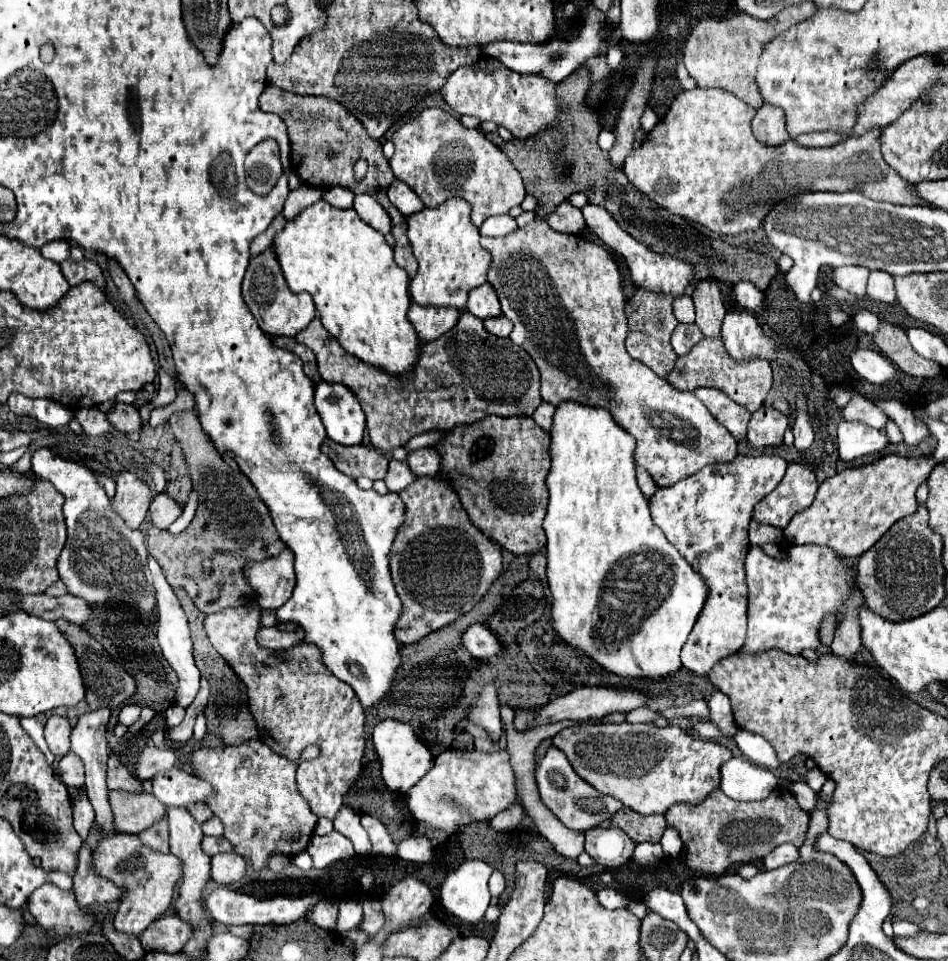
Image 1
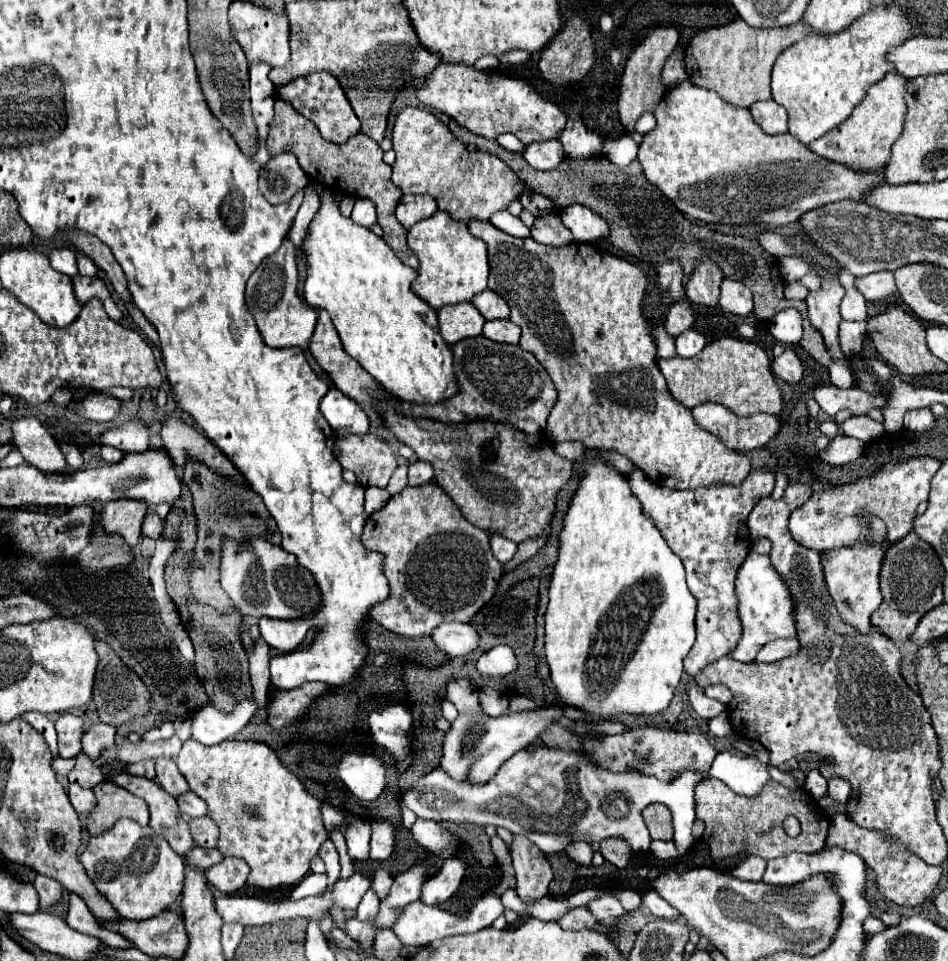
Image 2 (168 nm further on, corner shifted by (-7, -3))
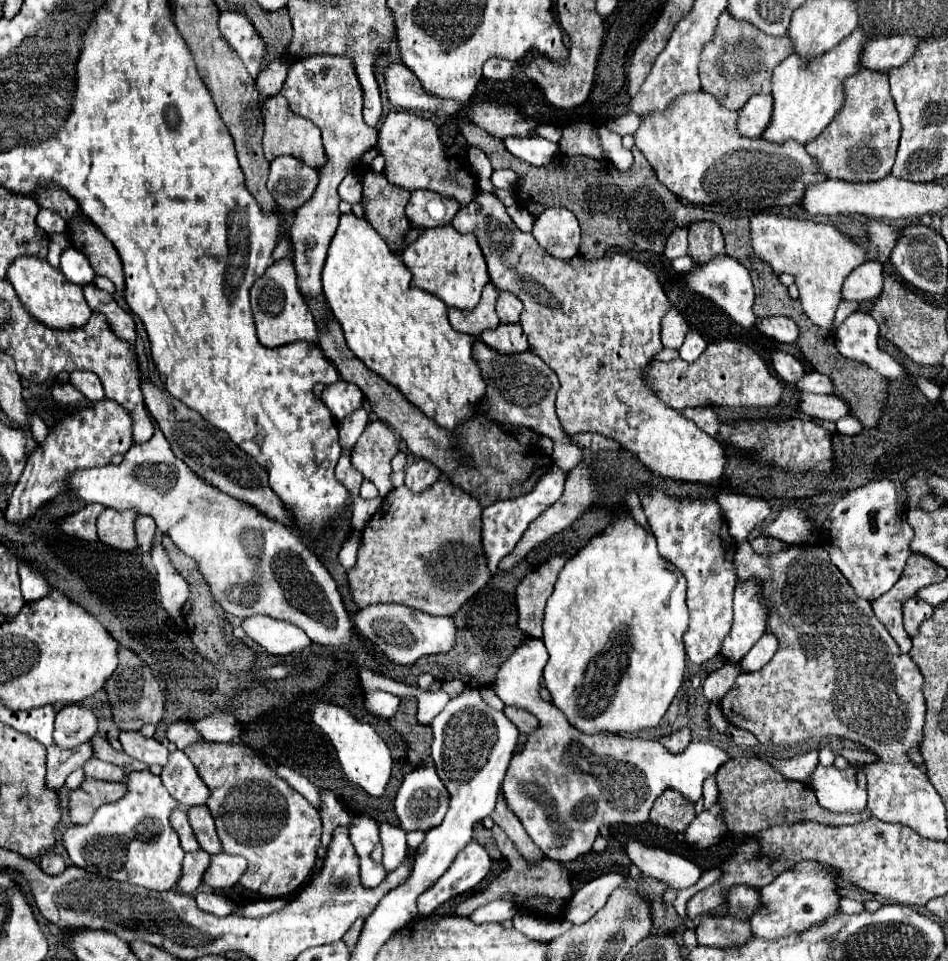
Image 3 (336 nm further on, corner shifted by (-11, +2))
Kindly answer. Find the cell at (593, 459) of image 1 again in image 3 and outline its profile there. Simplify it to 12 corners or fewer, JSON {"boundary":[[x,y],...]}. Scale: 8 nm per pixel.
{"boundary":[[617,511],[559,573],[543,683],[581,733],[659,725],[687,581]]}

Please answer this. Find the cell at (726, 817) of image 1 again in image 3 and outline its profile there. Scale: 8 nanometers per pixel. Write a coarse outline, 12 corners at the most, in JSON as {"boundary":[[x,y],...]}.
{"boundary":[[757,757],[717,771],[733,835],[817,821],[849,825],[871,817],[831,813],[811,787],[785,779]]}

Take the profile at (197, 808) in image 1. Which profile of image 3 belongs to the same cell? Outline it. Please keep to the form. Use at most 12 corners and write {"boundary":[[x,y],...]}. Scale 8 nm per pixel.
{"boundary":[[179,749],[161,781],[185,807],[203,805],[209,789]]}

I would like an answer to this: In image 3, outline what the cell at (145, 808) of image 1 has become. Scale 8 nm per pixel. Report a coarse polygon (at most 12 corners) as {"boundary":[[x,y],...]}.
{"boundary":[[85,777],[69,793],[69,819],[89,823],[95,809],[121,799],[123,783]]}

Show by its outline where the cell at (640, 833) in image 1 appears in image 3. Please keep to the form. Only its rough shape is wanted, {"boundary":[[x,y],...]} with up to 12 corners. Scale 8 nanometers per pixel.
{"boundary":[[667,789],[651,807],[649,819],[681,833],[695,817],[695,805]]}

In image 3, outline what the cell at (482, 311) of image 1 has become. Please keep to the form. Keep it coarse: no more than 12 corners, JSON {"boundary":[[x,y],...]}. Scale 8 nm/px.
{"boundary":[[499,291],[497,315],[501,323],[519,323],[521,301]]}

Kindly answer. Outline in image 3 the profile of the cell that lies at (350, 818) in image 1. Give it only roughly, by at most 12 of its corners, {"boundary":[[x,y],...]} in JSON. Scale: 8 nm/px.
{"boundary":[[379,826],[383,865],[393,871],[407,857],[405,831]]}

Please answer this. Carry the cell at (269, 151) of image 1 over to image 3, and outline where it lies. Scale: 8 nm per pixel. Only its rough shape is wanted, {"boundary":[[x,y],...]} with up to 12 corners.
{"boundary":[[283,155],[267,189],[285,213],[311,199],[319,171]]}

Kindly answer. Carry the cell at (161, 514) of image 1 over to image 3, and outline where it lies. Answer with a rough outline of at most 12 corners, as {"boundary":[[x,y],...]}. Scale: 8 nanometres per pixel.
{"boundary":[[137,515],[135,537],[137,551],[147,555],[155,537],[155,521]]}

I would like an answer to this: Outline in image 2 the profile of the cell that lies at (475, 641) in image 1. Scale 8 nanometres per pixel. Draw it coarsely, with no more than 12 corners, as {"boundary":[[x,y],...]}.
{"boundary":[[443,622],[433,642],[451,658],[479,646],[471,624]]}

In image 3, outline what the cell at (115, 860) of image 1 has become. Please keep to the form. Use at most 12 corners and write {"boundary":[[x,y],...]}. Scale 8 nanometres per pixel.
{"boundary":[[149,769],[87,825],[63,831],[75,867],[151,891],[177,885],[185,809]]}

